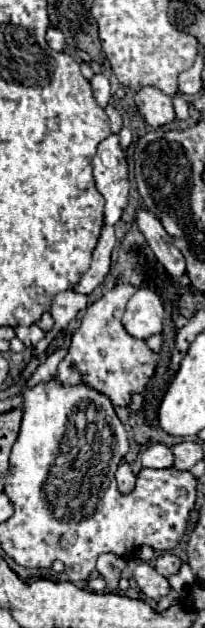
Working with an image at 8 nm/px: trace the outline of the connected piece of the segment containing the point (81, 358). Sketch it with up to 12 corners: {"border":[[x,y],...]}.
{"border":[[133,286],[91,304],[59,362],[113,406],[143,394],[159,354],[121,322]]}

